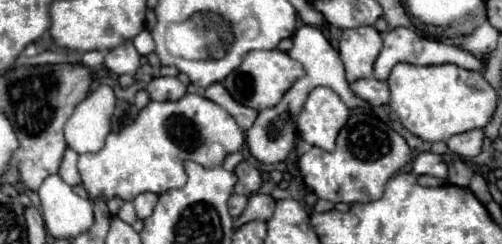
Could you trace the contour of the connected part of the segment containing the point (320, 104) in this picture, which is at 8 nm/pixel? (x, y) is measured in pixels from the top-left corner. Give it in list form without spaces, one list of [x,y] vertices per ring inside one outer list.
[[[314,88],[298,116],[300,136],[322,150],[334,150],[334,142],[350,116],[350,108],[330,88]]]

